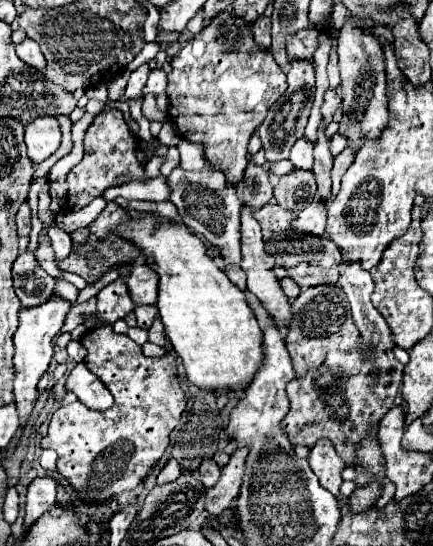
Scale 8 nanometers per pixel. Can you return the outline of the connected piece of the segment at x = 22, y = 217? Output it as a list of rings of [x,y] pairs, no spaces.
[[[28,203],[20,205],[18,213],[16,213],[16,225],[18,225],[18,237],[28,237],[32,231],[32,213]]]

